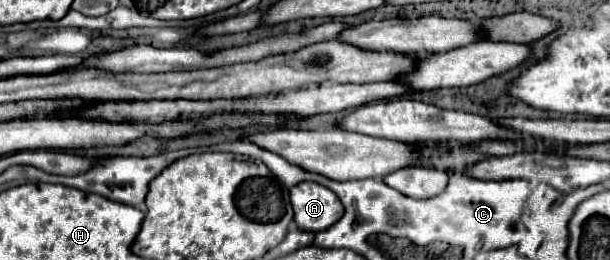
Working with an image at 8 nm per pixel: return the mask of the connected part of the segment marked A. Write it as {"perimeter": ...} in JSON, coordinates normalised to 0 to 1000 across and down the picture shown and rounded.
{"perimeter":[[[492,700],[475,723],[475,777],[482,792],[489,877],[505,892],[534,885],[564,823],[564,792],[554,754],[518,700]]]}

